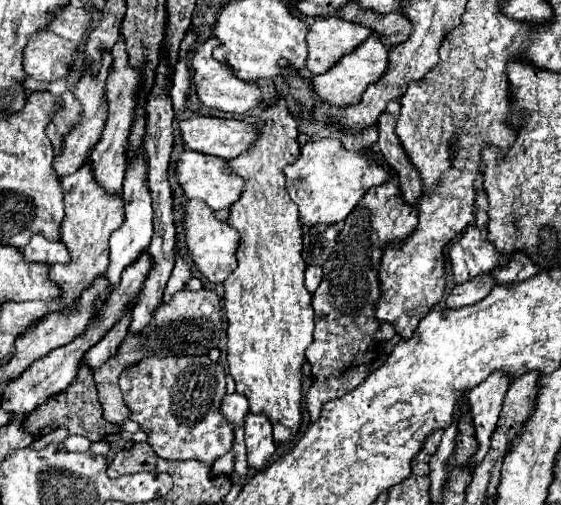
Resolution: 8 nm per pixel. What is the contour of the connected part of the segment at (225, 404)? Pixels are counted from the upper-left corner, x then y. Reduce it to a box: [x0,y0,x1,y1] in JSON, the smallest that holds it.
[220,393,248,425]

